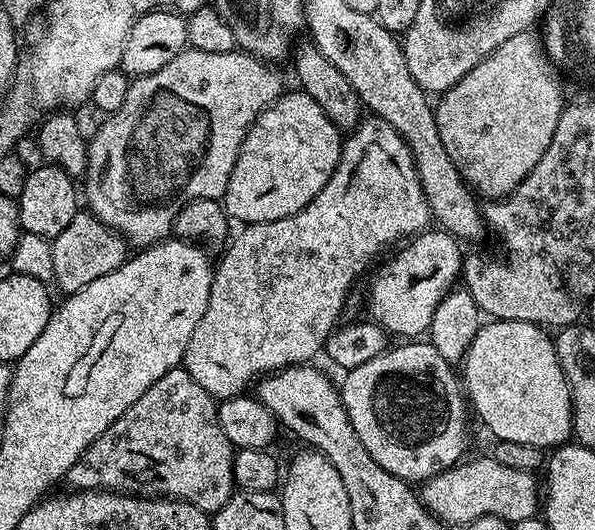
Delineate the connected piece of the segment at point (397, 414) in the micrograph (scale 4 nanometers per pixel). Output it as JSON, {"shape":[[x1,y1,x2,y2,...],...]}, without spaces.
{"shape":[[403,342,400,344,403,344,400,348,391,346,377,358,369,358,369,362,365,362,365,366,350,369,346,373,347,381,341,384,341,395,345,410,349,414,349,422,353,422,353,430,357,430,357,438,361,438,365,450,369,450,369,454,374,460,385,470,389,470,389,474,393,474,397,478,408,482,416,482,415,480,426,482,432,476,454,468,456,464,464,459,463,451,467,448,467,412,469,416,469,404,465,399,465,393,461,387,461,380,456,369,448,360,441,358,439,351,430,342]]}

